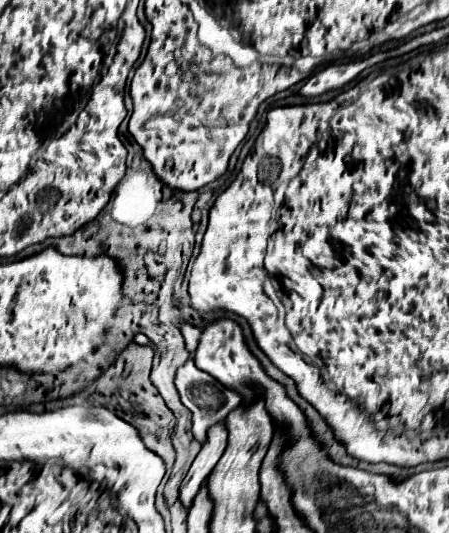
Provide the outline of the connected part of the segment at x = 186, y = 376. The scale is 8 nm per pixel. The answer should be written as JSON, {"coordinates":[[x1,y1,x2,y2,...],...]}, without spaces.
{"coordinates":[[189,359,183,367,179,367,177,371,177,379,175,379,175,387,179,391,179,397,181,397,181,403,193,413,193,427,191,427,191,433,195,437,195,441,199,443,205,443,207,441,207,431,209,427,217,425,217,423,223,423,225,417,235,411,237,407,241,407,243,399,241,395,233,395,233,391,221,387,221,383,217,383,217,379,213,379,211,375,207,375,205,371,197,369,193,359]]}

